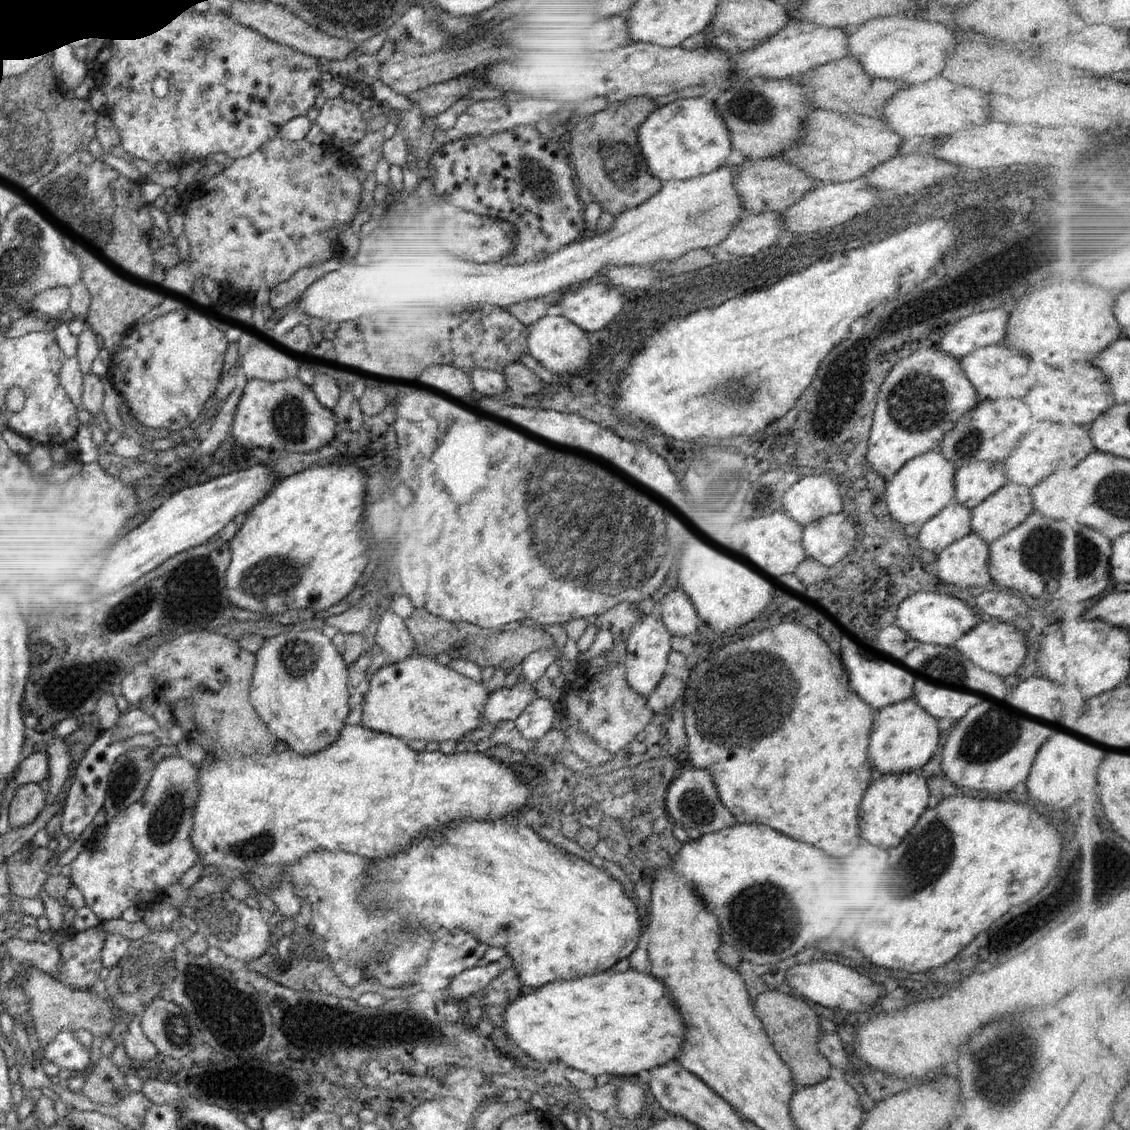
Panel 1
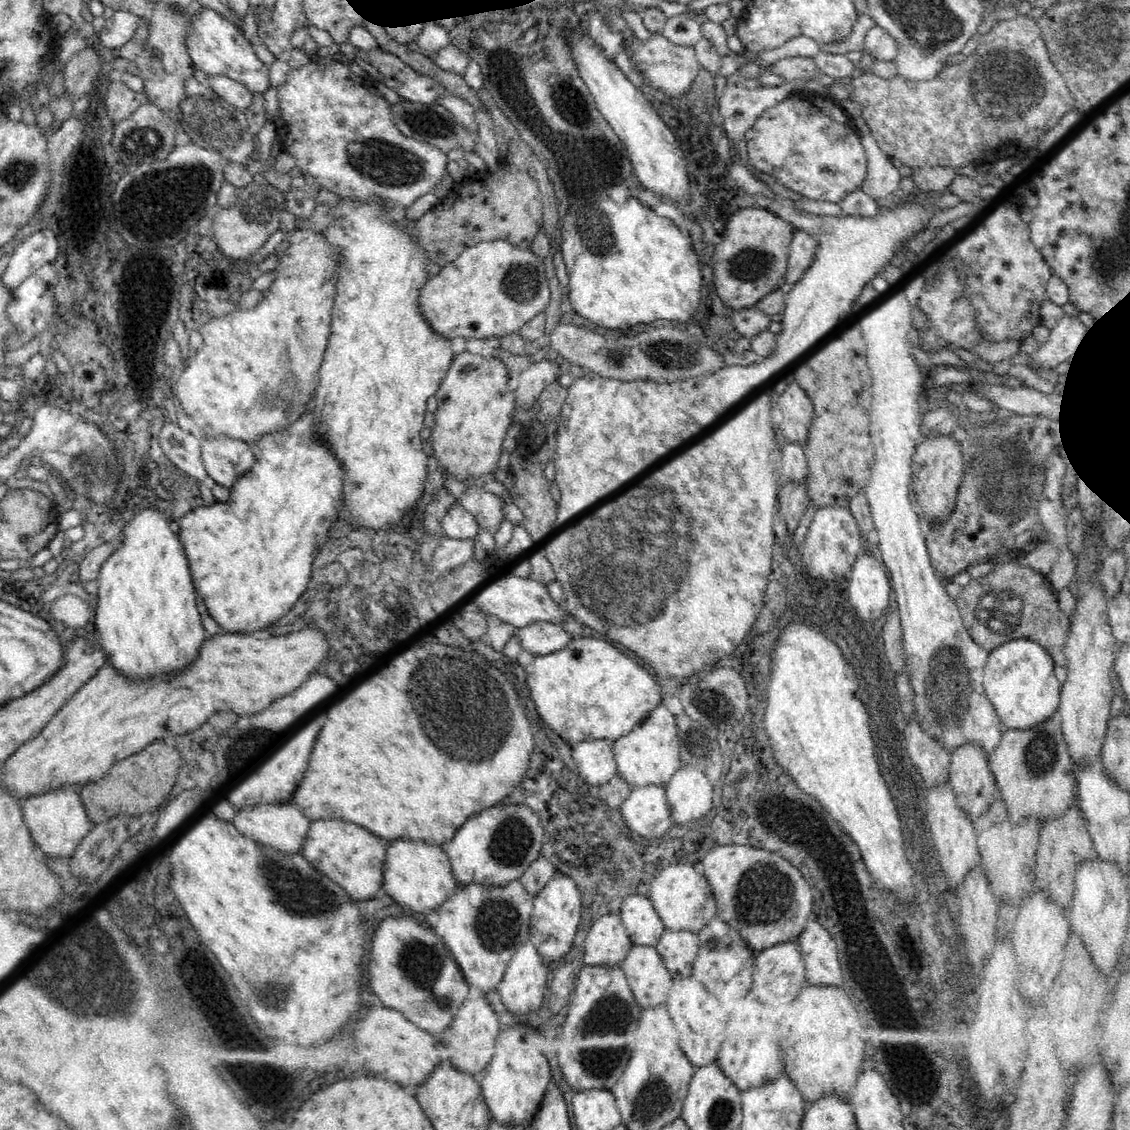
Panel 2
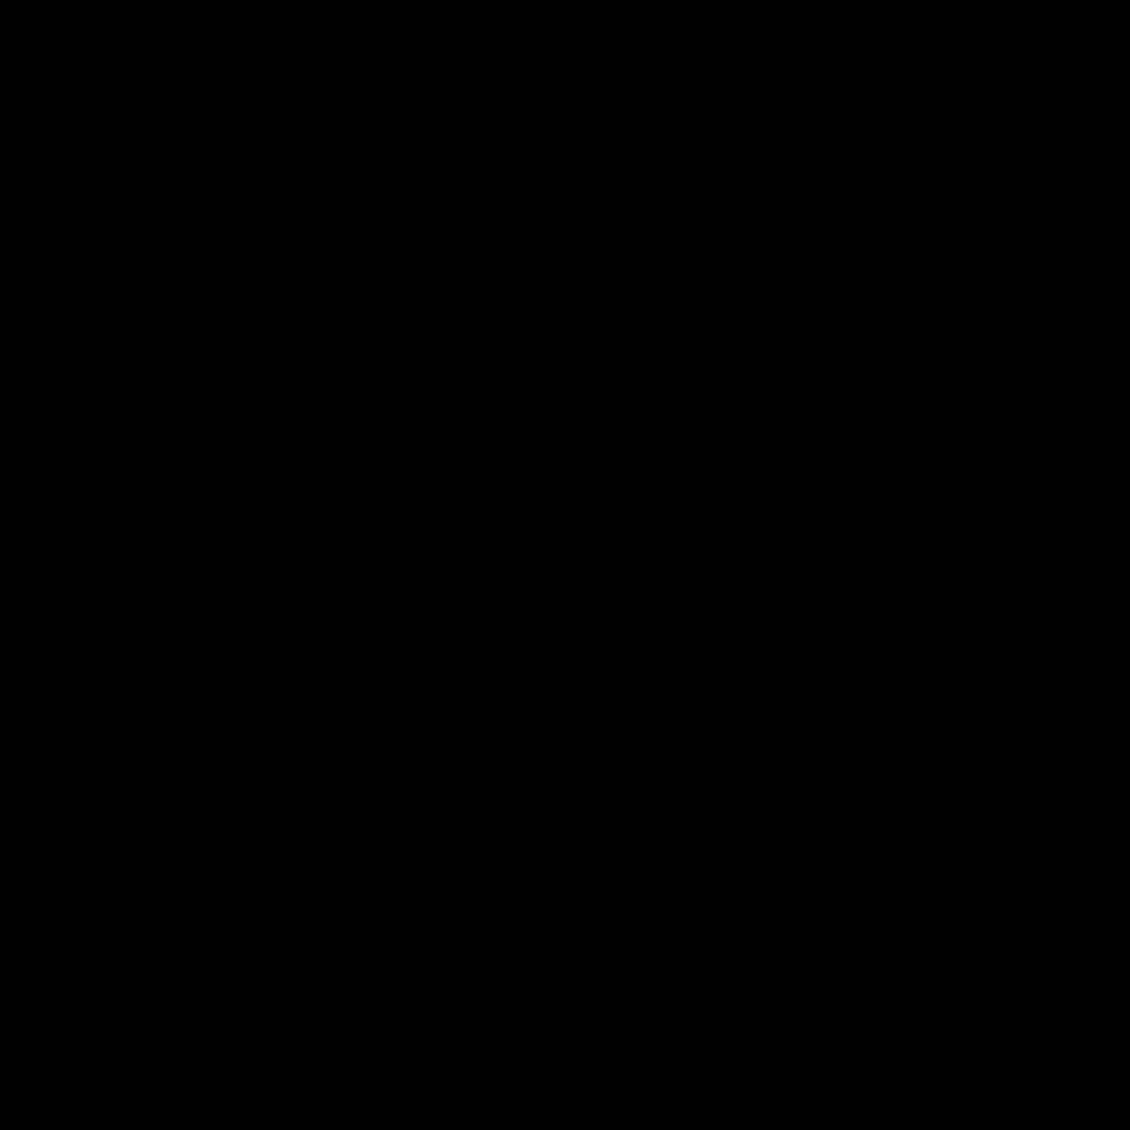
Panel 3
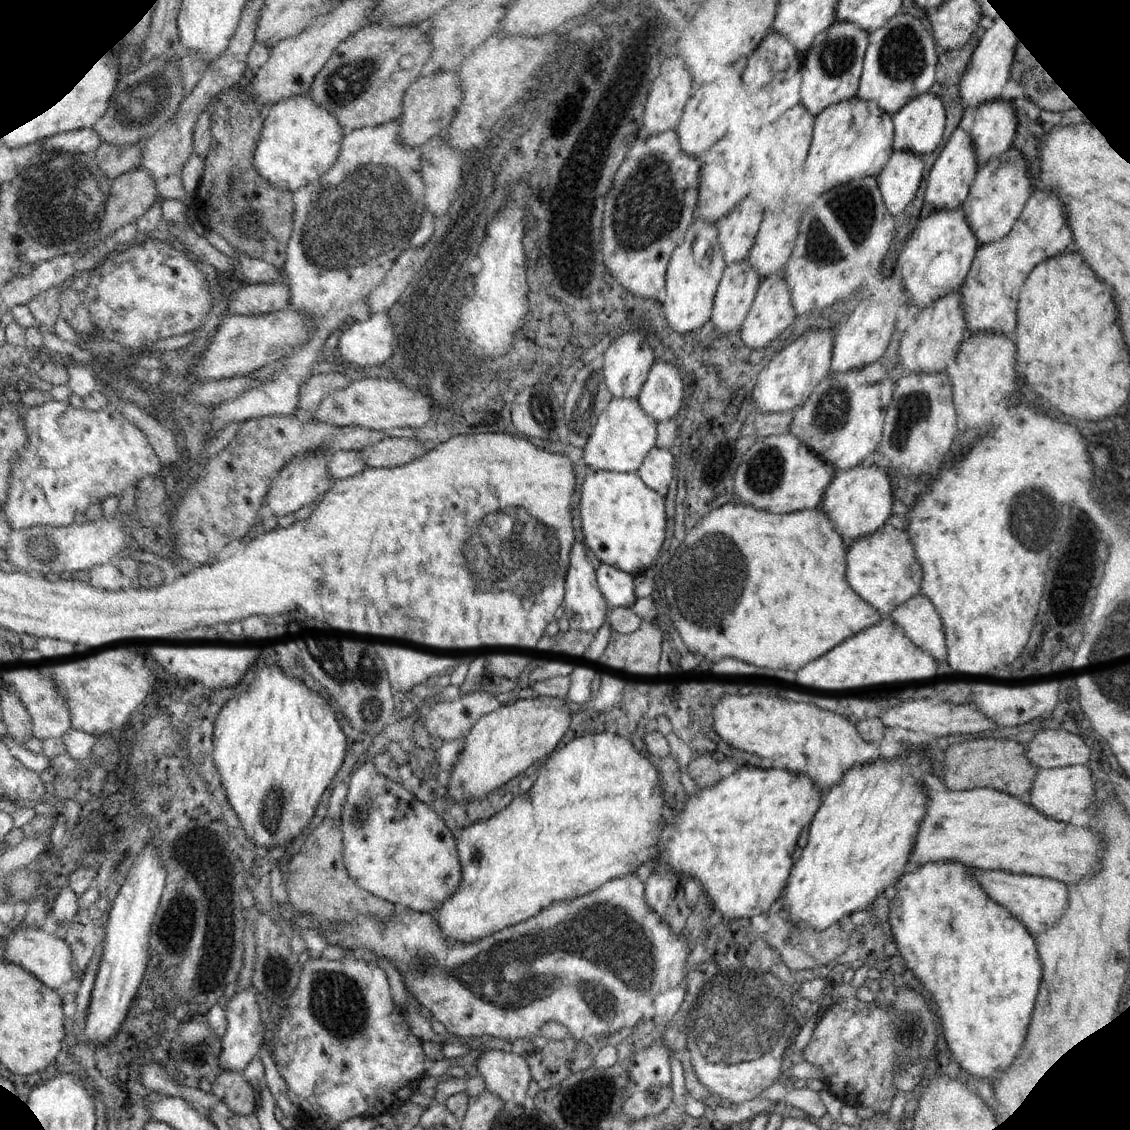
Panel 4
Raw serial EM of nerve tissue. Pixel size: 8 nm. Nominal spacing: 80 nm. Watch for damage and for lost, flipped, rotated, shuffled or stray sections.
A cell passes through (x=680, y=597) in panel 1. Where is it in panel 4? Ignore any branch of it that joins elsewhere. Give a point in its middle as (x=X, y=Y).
(x=617, y=587)

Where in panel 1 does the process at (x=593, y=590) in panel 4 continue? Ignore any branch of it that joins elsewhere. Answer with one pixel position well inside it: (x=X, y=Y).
(x=648, y=644)

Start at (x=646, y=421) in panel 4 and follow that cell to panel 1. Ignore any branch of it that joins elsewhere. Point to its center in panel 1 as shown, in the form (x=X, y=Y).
(x=774, y=543)

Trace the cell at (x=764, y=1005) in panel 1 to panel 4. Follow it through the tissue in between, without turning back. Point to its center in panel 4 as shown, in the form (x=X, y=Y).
(x=986, y=763)

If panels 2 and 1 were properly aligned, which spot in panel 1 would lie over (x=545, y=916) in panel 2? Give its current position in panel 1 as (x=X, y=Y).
(x=942, y=629)

